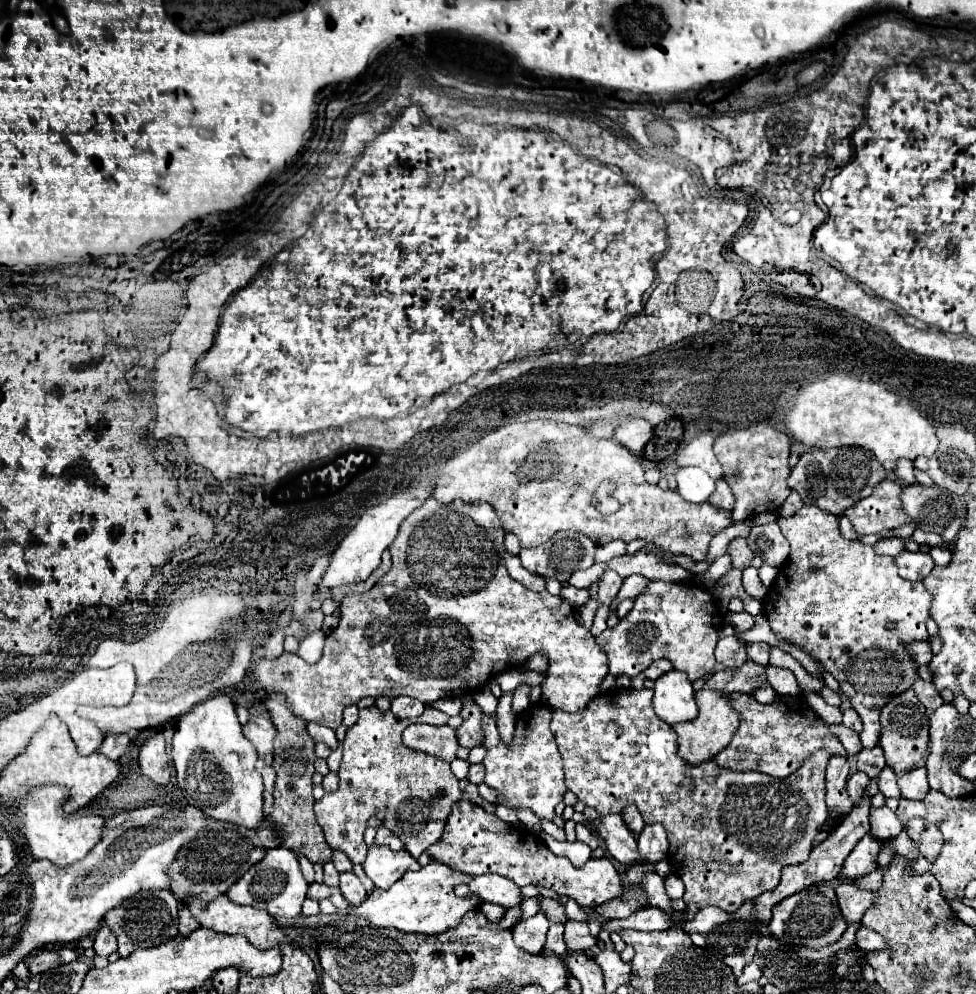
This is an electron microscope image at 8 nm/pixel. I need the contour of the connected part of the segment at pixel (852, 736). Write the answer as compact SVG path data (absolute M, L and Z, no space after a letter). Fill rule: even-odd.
M839 724L839 726L829 726L829 728L831 728L839 738L841 738L841 744L845 746L849 758L855 756L855 754L859 754L859 752L863 750L861 740L859 740L859 734L853 732L851 728L847 728L847 726L843 726L843 724Z

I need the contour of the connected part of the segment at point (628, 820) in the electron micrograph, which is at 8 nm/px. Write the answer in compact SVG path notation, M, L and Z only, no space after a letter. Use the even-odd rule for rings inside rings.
M635 804L625 806L623 812L621 812L621 818L623 818L623 822L629 826L629 830L633 830L635 834L639 834L641 828L645 826L645 822L643 822L643 818L641 818L641 814L639 814L639 810L637 810Z

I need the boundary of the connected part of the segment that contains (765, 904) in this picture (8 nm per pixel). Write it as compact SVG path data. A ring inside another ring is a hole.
M873 778L871 784L869 784L869 794L861 800L861 804L857 804L857 806L851 810L849 816L845 816L845 820L829 834L829 838L827 838L825 842L821 842L819 846L815 846L815 848L811 850L809 860L803 862L803 864L787 866L787 868L783 870L783 874L781 874L779 886L777 886L775 890L771 890L771 892L765 892L765 894L757 896L757 898L753 900L753 906L755 906L755 910L757 910L755 914L757 914L757 918L759 918L761 924L769 924L769 920L771 920L771 908L773 908L777 902L781 902L781 900L785 900L787 896L793 896L793 894L805 890L805 888L811 886L811 884L827 882L827 880L837 878L837 874L841 872L841 866L843 866L845 858L849 856L849 852L851 852L851 850L855 848L855 844L869 832L869 808L871 808L869 798L875 796L877 792L879 792L879 790L877 790L877 778Z

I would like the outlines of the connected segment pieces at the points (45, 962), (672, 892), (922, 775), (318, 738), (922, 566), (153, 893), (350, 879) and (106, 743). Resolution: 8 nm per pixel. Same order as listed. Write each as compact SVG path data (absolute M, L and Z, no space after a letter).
M43 950L43 952L39 952L37 956L33 956L31 960L29 960L29 972L31 974L41 974L41 972L47 972L47 970L51 970L51 968L57 968L57 966L61 966L63 962L59 960L59 954L57 952L53 952L53 950Z
M669 874L665 878L665 892L669 898L681 898L683 896L683 882L681 878L677 878L677 874Z
M921 766L921 768L911 768L909 772L903 772L903 776L899 776L899 790L901 790L901 798L923 800L929 792L927 770Z
M309 722L307 724L307 730L311 734L311 738L315 742L325 742L329 748L335 748L337 746L337 738L335 738L335 732L327 726L321 726L321 724L315 724L315 722Z
M903 550L893 560L895 560L895 566L899 570L899 576L905 580L911 580L911 582L923 580L935 566L929 552L921 552L921 550L919 552Z
M143 890L131 898L127 898L121 906L109 910L103 916L103 922L111 928L119 942L119 954L125 958L133 950L141 946L159 946L169 938L177 936L177 912L179 902L169 890Z
M343 872L343 874L341 874L341 884L339 884L339 888L341 888L343 896L345 896L353 906L361 904L361 902L365 900L365 896L367 896L363 884L359 882L359 878L357 878L353 872Z
M111 734L111 736L107 736L103 740L99 752L109 760L117 760L125 752L129 742L131 742L131 734L121 734L121 736L119 734Z

